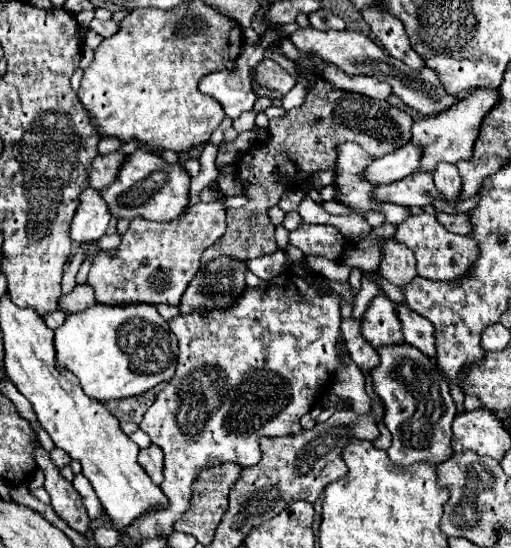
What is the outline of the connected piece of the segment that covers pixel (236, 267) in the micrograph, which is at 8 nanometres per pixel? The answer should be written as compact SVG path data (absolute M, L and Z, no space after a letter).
M218 256L218 258L212 258L208 264L202 264L180 300L180 306L178 306L180 314L190 314L190 312L208 314L212 310L226 310L234 306L236 300L246 290L246 280L244 280L246 272L248 272L246 260L238 260L234 256Z

